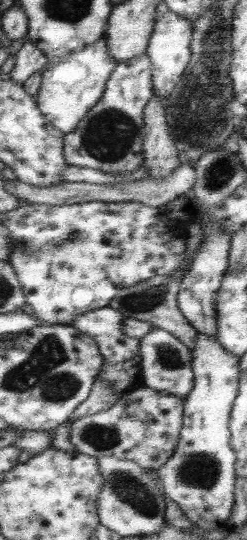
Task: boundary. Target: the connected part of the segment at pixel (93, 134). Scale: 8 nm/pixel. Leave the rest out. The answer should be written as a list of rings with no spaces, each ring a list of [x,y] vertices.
[[[145,52],[134,58],[118,63],[114,72],[109,76],[102,98],[88,111],[88,114],[76,125],[74,132],[65,134],[63,138],[64,158],[68,165],[80,168],[95,168],[113,176],[129,174],[144,162],[143,157],[143,128],[144,109],[153,97],[152,62]]]

